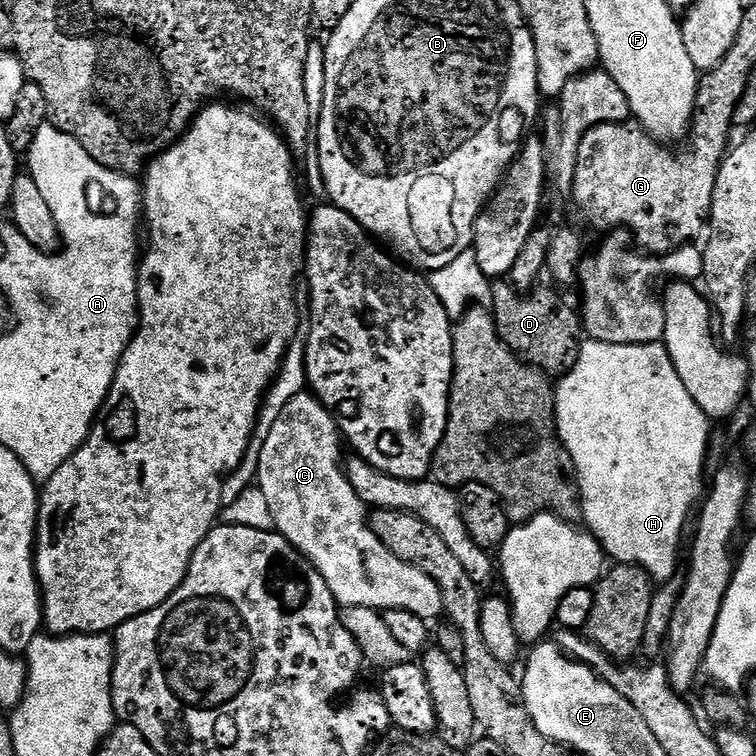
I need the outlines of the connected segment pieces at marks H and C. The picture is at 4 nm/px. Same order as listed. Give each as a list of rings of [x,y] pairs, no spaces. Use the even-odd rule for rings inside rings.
[[[591,338],[585,339],[580,345],[580,362],[578,365],[578,373],[580,372],[580,456],[578,452],[578,483],[580,486],[580,497],[582,498],[582,506],[584,507],[583,523],[586,525],[587,531],[591,532],[597,540],[600,541],[600,547],[605,553],[617,564],[636,564],[639,568],[647,570],[648,575],[652,577],[657,585],[668,583],[669,580],[677,579],[676,563],[680,560],[680,539],[684,536],[684,523],[688,520],[688,515],[693,515],[694,509],[701,503],[702,493],[706,488],[706,478],[704,482],[704,460],[710,456],[710,421],[708,415],[704,413],[698,406],[698,402],[694,402],[694,398],[690,398],[690,390],[686,390],[686,386],[682,382],[682,378],[678,378],[678,370],[674,366],[674,362],[670,358],[667,348],[663,343],[658,344],[639,344],[638,346],[626,346],[625,344],[611,344],[610,342],[598,342]]]
[[[305,390],[297,394],[294,398],[290,398],[290,402],[286,402],[286,406],[282,410],[278,422],[274,422],[274,426],[270,426],[270,434],[259,445],[260,470],[256,473],[255,478],[255,483],[262,490],[262,494],[266,494],[266,502],[270,505],[270,514],[274,514],[274,522],[276,523],[275,531],[281,532],[285,538],[290,541],[317,570],[319,570],[322,574],[322,578],[326,578],[326,586],[330,586],[330,590],[334,594],[337,605],[370,607],[377,610],[401,608],[407,612],[418,614],[422,619],[429,622],[435,621],[435,616],[438,616],[438,618],[443,617],[444,599],[438,590],[438,586],[434,582],[434,578],[426,575],[422,570],[418,570],[413,564],[407,564],[399,560],[398,557],[380,541],[378,534],[374,534],[374,530],[370,523],[370,509],[356,493],[354,486],[348,481],[347,471],[342,467],[342,456],[340,460],[340,444],[342,445],[342,433],[337,417],[328,411],[327,406],[325,406],[315,394]]]

